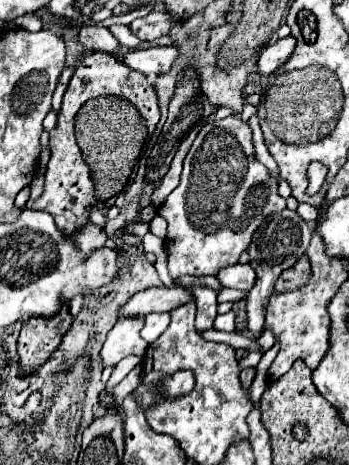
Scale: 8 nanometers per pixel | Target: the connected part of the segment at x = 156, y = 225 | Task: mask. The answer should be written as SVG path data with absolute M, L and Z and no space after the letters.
M157 214L154 219L149 223L150 232L160 239L164 240L167 231L167 222L163 217Z

